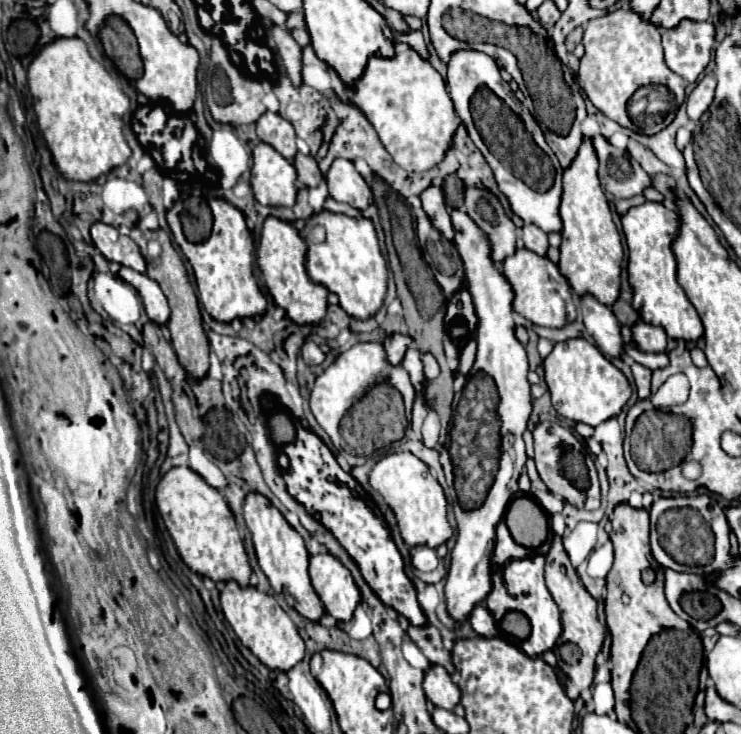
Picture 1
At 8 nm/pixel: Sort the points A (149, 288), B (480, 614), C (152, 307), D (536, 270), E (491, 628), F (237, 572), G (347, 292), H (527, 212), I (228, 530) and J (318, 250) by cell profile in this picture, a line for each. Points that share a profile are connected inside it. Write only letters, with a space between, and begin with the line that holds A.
A C
B E
D
F I
G J
H

